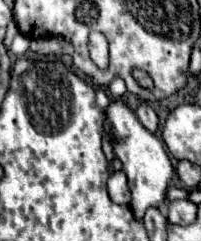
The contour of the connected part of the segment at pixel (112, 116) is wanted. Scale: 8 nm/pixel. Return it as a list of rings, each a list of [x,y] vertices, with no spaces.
[[[113,100],[109,104],[105,130],[111,134],[115,154],[123,162],[123,172],[127,174],[127,180],[129,180],[131,210],[141,220],[147,208],[151,206],[159,208],[167,200],[167,186],[173,176],[173,164],[163,148],[163,142],[155,134],[145,130],[137,120],[137,116],[121,100]]]

